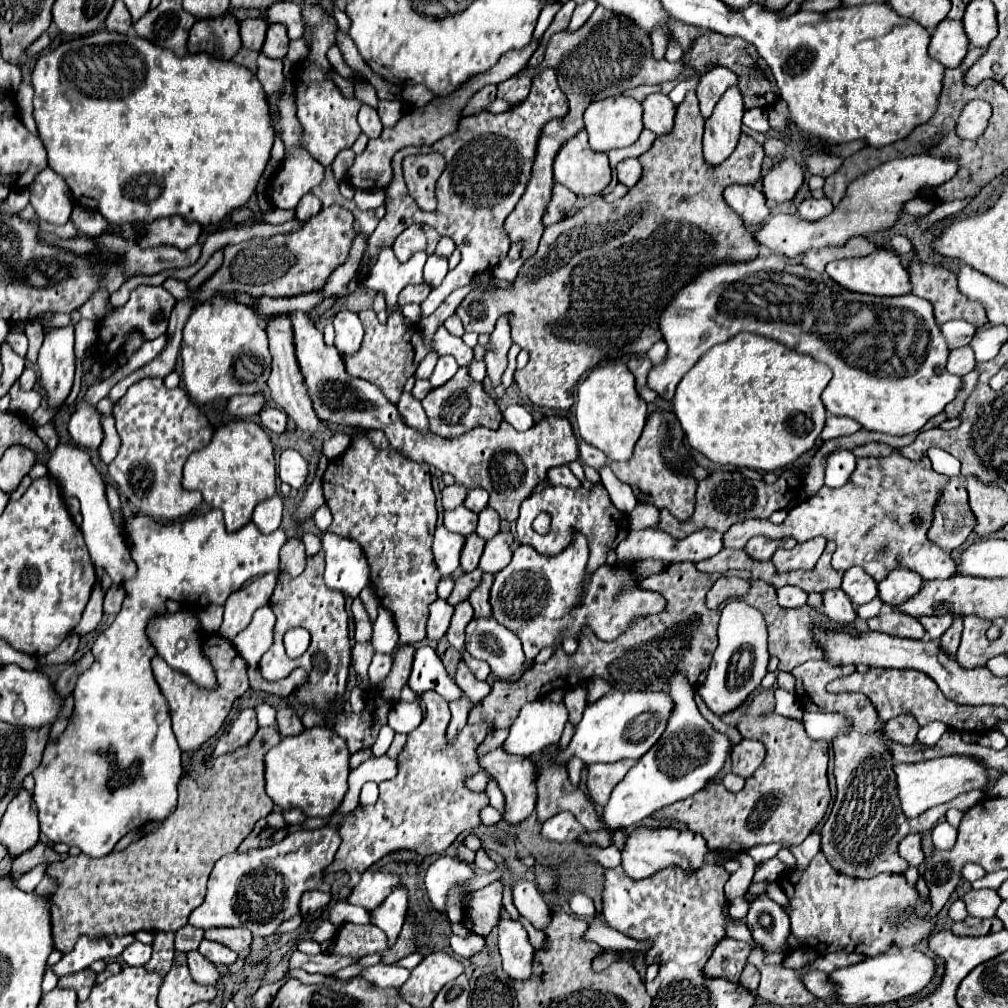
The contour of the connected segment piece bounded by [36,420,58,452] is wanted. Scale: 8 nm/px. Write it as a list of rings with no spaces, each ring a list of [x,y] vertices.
[[[50,420],[50,422],[46,422],[44,426],[38,426],[38,436],[42,438],[42,442],[48,446],[48,450],[52,452],[56,446],[58,446],[58,432],[56,432],[56,428],[54,428],[54,422]]]

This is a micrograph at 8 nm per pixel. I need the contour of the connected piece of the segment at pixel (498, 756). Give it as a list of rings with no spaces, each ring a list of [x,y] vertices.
[[[496,748],[480,760],[480,766],[490,772],[504,794],[502,820],[518,824],[534,812],[536,804],[536,766],[526,756],[512,756]]]

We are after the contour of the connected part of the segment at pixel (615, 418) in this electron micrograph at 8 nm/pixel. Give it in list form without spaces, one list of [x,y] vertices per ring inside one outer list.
[[[624,362],[602,364],[590,370],[588,378],[578,388],[576,420],[578,434],[584,442],[602,450],[610,460],[624,462],[632,456],[634,444],[638,442],[646,424],[646,402],[634,388],[634,376]]]

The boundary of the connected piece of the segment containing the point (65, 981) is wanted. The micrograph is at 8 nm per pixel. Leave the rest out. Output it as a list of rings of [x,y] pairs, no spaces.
[[[86,968],[86,970],[76,972],[76,974],[72,974],[72,976],[64,976],[64,978],[60,978],[58,988],[62,988],[62,990],[72,988],[72,990],[76,990],[78,1000],[86,1000],[88,994],[92,992],[92,988],[96,986],[96,976],[98,976],[98,974],[96,974],[94,970]]]

